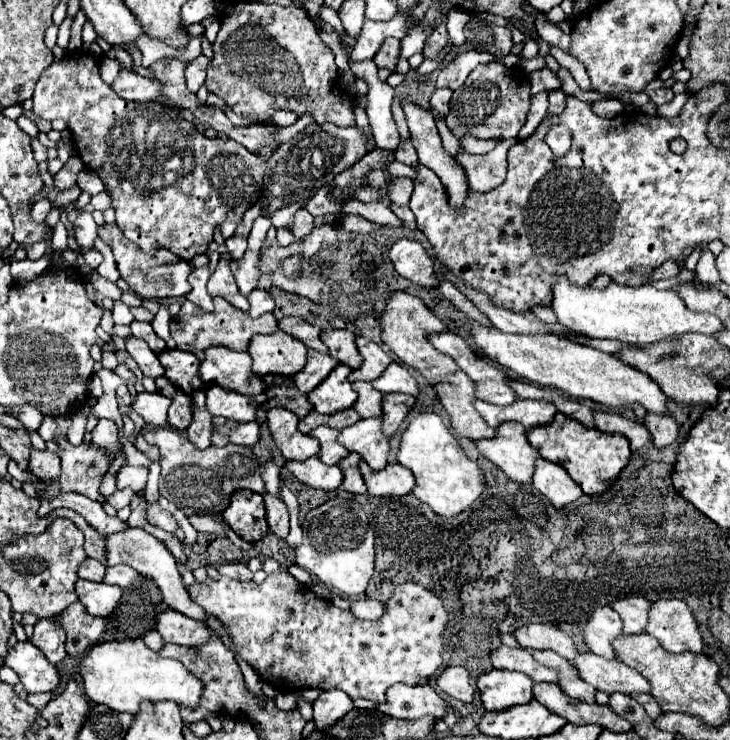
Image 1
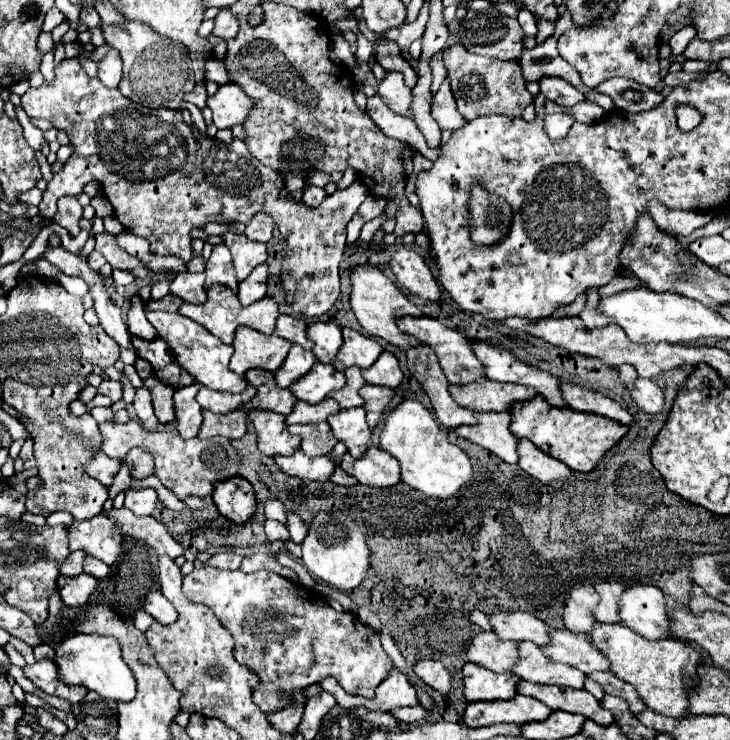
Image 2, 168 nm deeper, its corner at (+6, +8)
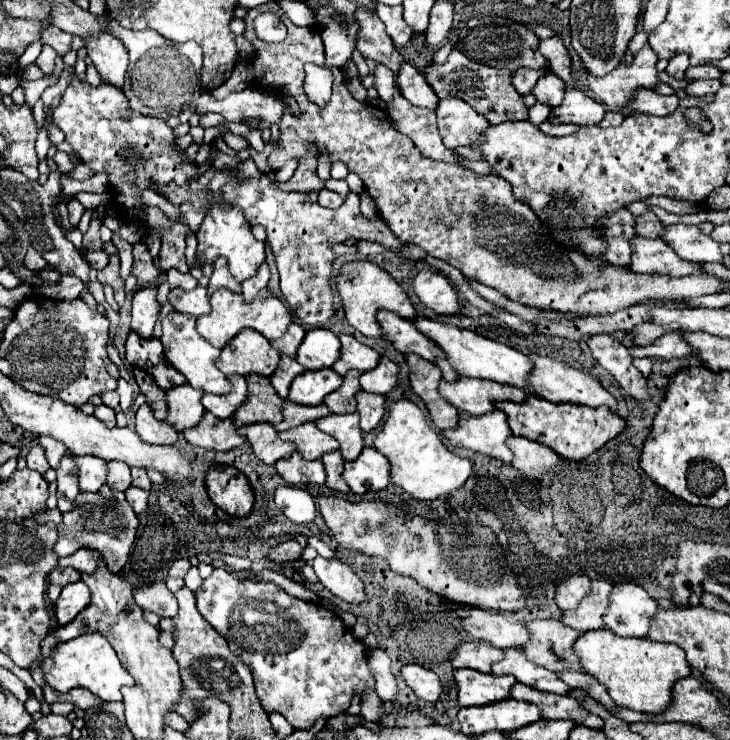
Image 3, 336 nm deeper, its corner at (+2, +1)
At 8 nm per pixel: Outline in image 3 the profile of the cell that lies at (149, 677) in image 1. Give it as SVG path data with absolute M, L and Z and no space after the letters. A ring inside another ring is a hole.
M86 633L68 643L58 643L50 657L50 663L46 665L46 661L42 661L42 673L46 673L46 683L58 693L66 693L74 687L86 687L102 701L122 701L120 689L124 685L132 687L134 683L134 679L120 665L112 645L100 633Z

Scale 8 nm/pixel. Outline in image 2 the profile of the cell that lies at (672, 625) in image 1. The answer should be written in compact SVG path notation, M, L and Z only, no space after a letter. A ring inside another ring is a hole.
M630 586L620 596L620 622L648 640L670 638L664 594L656 586Z

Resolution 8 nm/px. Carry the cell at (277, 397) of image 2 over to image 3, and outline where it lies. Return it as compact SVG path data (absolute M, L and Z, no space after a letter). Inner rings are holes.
M246 375L248 381L248 399L234 413L236 427L250 423L280 423L284 399L274 391L268 377L262 375Z

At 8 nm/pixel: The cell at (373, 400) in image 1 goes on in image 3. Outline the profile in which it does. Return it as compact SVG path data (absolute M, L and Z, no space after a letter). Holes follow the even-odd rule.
M356 369L348 371L348 375L344 375L342 387L326 395L324 403L328 405L332 413L354 413L356 411L356 393L360 391L358 377L360 377L360 371Z

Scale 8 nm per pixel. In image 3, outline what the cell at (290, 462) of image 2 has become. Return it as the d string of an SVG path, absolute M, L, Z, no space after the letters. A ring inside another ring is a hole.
M298 451L290 455L288 459L282 459L276 463L278 475L288 483L288 485L324 485L326 483L326 473L322 461L306 461Z

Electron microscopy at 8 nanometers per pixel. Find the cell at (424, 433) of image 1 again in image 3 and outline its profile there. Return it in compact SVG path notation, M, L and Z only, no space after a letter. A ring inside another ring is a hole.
M396 401L390 405L390 415L378 433L374 447L390 461L392 465L392 483L402 487L414 499L438 499L460 489L472 475L472 463L444 447L434 427L428 423L424 411L408 401Z

